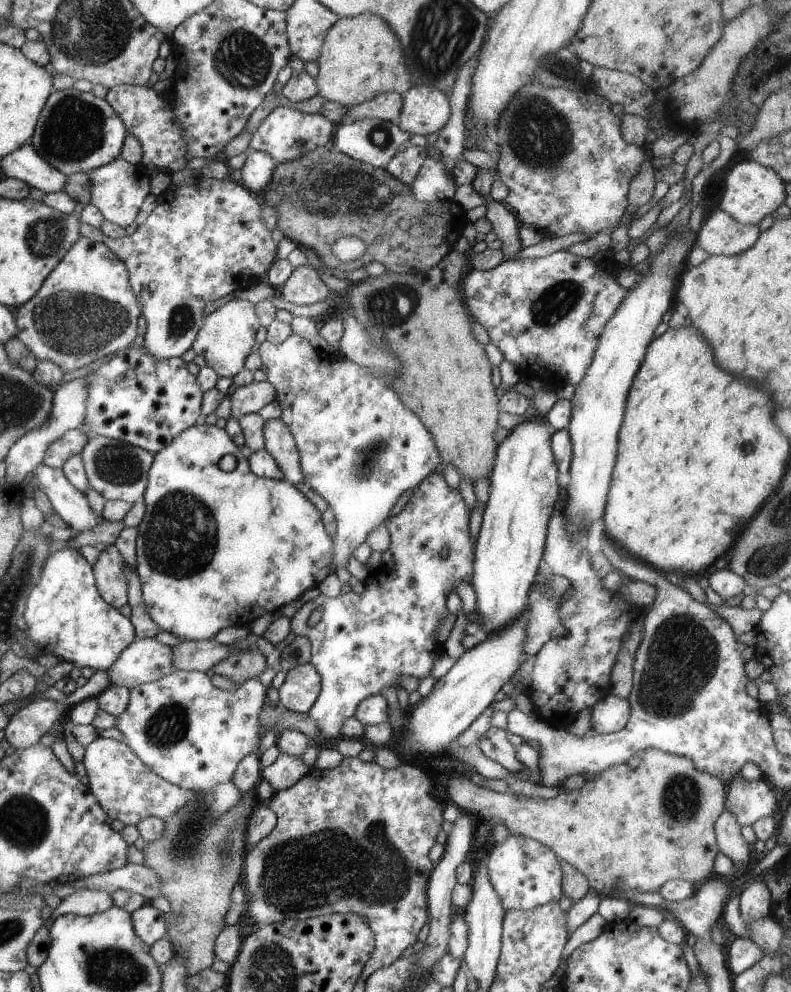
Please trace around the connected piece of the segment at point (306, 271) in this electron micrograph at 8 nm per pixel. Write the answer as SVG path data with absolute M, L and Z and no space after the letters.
M308 264L293 269L291 276L277 289L281 300L297 306L328 301L329 292L329 288L319 279L315 269Z

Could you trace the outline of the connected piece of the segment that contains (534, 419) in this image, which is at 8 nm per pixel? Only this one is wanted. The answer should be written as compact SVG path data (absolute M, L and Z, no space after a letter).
M529 410L529 418L515 425L509 434L497 444L493 468L488 476L488 499L484 505L478 533L475 538L473 553L473 574L471 588L475 592L475 614L477 624L485 632L482 636L493 636L505 630L513 620L529 605L531 593L529 588L537 580L536 571L541 564L546 524L552 514L559 510L562 491L556 483L557 468L551 452L549 438L553 430L545 422L544 416Z

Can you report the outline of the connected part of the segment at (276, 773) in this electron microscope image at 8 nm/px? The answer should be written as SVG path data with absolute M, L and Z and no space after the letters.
M279 753L275 761L259 770L259 779L265 780L274 791L293 786L299 778L307 774L311 767L303 763L300 758L293 758Z

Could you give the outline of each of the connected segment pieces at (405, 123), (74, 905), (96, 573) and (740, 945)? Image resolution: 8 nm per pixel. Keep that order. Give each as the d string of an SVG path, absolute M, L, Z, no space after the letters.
M421 84L409 88L402 98L401 112L395 121L399 130L432 139L445 126L450 115L446 92Z
M81 889L72 891L64 899L60 899L58 906L53 909L52 916L57 918L61 914L77 914L77 916L93 916L113 906L113 900L103 890Z
M110 544L99 552L97 560L91 564L95 588L99 596L115 610L128 602L123 563L122 556L117 552L114 544Z
M731 937L724 946L725 966L732 976L751 968L764 954L761 948L748 938Z

